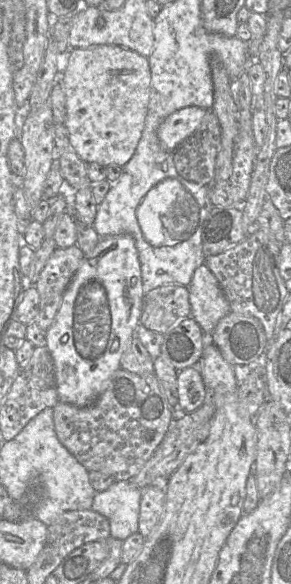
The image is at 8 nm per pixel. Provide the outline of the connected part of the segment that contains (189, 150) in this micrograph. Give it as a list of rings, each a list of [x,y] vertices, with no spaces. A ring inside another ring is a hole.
[[[208,110],[199,127],[173,151],[178,174],[190,182],[209,185],[220,146],[220,124],[212,110]]]

